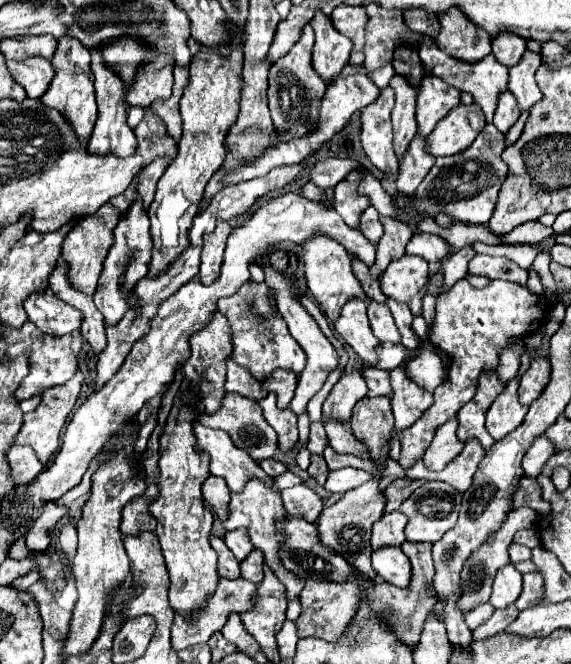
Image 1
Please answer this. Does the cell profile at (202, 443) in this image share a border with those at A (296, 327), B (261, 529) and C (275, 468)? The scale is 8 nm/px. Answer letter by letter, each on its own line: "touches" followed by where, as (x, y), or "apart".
A: apart
B: touches (250, 479)
C: touches (264, 471)

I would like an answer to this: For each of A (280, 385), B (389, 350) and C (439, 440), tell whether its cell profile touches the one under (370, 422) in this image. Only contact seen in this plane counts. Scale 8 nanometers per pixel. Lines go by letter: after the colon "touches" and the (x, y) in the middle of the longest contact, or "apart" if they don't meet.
A: apart
B: apart
C: apart

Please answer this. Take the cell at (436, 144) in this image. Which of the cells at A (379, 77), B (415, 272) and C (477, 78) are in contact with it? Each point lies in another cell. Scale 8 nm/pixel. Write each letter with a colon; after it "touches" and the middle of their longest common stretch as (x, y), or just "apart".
A: apart
B: apart
C: touches (482, 110)

